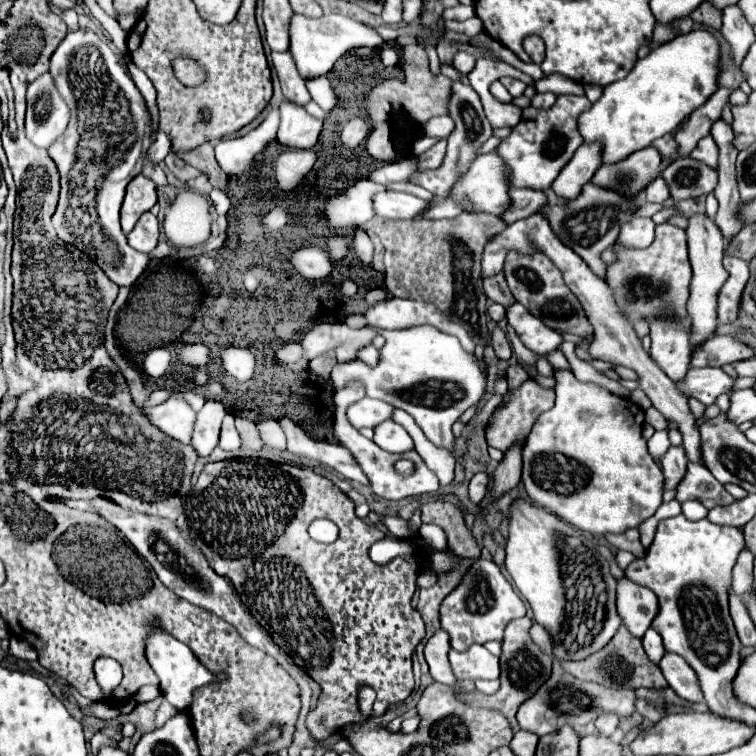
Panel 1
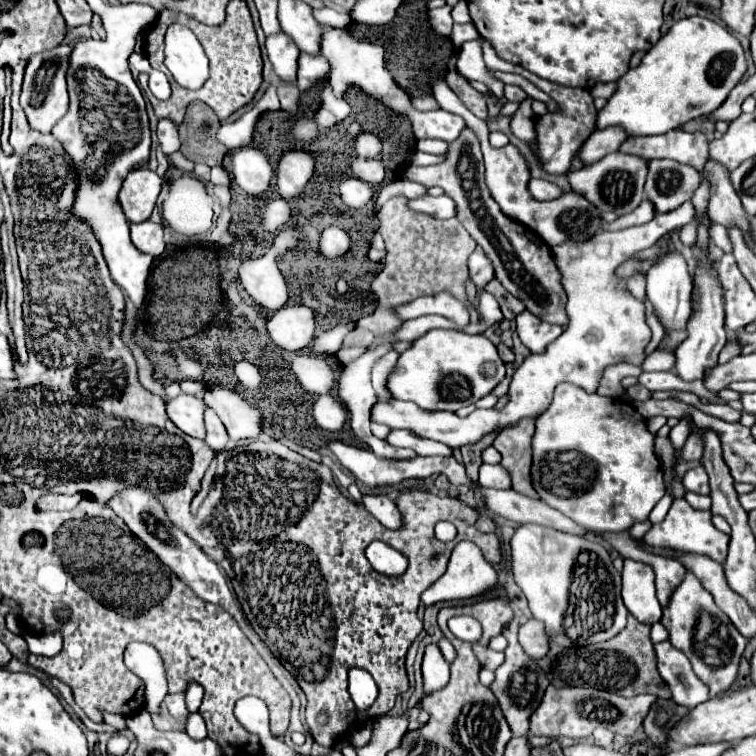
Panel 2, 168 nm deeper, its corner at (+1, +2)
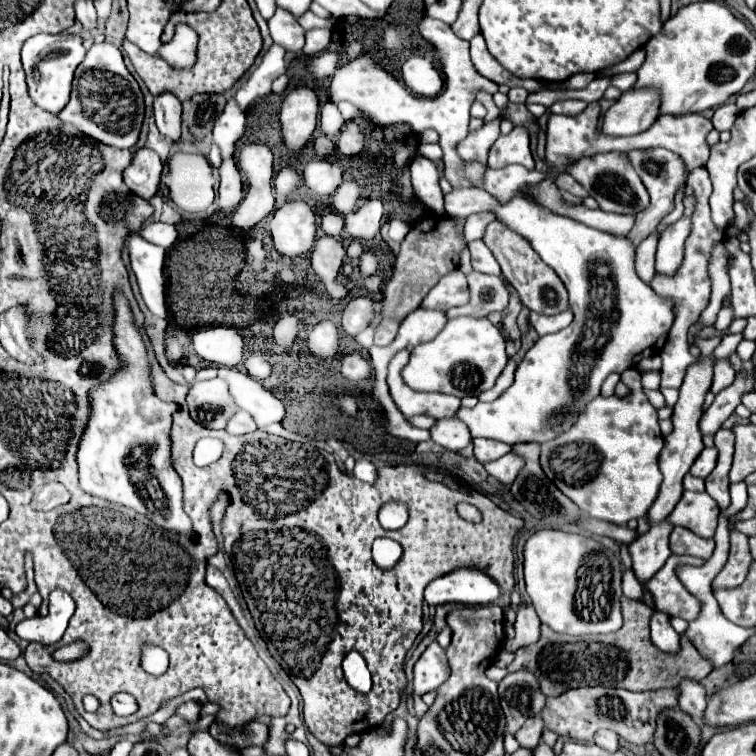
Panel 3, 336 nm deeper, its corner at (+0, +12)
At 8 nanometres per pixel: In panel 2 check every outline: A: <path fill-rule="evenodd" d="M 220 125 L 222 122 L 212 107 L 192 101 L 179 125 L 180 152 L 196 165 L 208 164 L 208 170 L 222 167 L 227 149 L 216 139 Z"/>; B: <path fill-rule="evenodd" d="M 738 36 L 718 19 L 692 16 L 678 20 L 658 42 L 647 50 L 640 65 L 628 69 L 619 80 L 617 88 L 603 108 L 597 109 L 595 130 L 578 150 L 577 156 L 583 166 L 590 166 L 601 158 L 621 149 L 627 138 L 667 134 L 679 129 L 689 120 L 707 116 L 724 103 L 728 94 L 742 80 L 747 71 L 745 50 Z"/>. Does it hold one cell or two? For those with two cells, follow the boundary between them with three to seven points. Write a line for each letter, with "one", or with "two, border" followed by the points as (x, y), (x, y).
A: one
B: two, border (595, 129), (619, 126), (627, 137)

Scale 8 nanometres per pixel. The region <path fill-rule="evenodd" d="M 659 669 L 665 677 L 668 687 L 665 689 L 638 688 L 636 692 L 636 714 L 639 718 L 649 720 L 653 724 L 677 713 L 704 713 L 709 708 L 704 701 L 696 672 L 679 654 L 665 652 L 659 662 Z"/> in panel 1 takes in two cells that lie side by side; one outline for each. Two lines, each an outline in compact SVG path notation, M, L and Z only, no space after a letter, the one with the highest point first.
M665 652L659 662L659 669L668 687L686 702L704 702L696 672L679 654Z
M638 688L636 692L636 714L653 724L677 713L704 713L709 708L706 702L691 703L679 698L672 688Z

